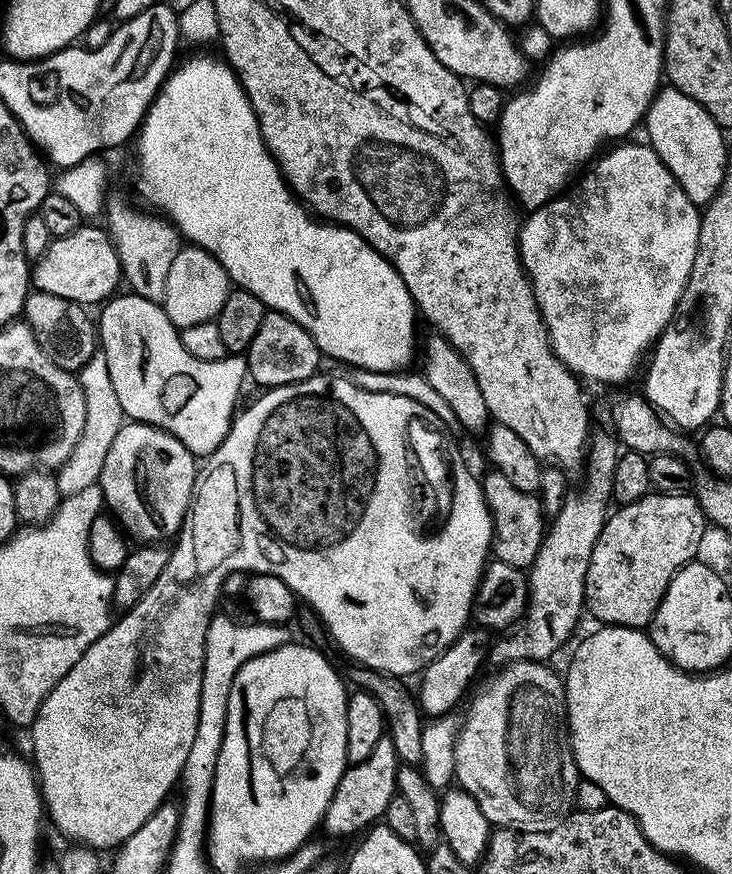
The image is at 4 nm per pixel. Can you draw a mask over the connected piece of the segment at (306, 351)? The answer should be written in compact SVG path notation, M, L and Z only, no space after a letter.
M268 310L265 311L262 318L262 326L258 326L258 334L254 334L254 342L250 342L246 359L248 359L248 372L252 375L253 382L261 384L261 389L267 390L269 388L281 388L287 384L297 384L317 375L321 371L322 353L312 335L301 324L294 322L294 318L290 318L284 312Z

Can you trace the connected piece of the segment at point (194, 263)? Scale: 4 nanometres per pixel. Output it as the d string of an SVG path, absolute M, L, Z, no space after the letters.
M195 246L181 247L178 258L170 266L170 274L166 278L166 294L162 301L163 319L176 330L186 326L198 326L198 322L215 320L222 310L222 302L226 302L230 291L230 281L226 270L204 248Z

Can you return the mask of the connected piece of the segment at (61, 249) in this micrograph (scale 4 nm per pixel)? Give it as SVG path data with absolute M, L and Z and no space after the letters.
M81 226L69 236L57 236L48 245L46 254L35 261L30 272L30 284L35 291L58 294L58 298L70 298L85 306L100 306L116 287L121 287L120 259L112 238L103 227Z

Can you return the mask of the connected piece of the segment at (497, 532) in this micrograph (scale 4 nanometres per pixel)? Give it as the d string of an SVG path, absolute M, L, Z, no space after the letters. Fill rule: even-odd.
M488 470L482 476L484 501L488 504L488 512L492 516L492 547L495 559L502 562L510 562L510 566L531 568L538 550L544 545L546 531L546 513L540 504L539 495L518 490L506 478L506 474L495 470ZM545 519L545 520L544 520Z

